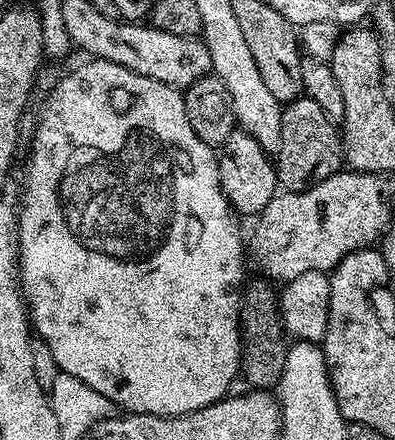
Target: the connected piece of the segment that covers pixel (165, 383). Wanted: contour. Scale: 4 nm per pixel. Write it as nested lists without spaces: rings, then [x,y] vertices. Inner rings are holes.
[[[85,60],[85,61],[89,61],[89,62],[85,62],[85,63],[83,63],[83,64],[82,64],[82,66],[81,66],[81,67],[79,67],[79,68],[78,68],[78,70],[73,70],[73,71],[71,71],[71,72],[70,72],[70,74],[69,74],[69,75],[67,75],[67,76],[66,76],[66,78],[65,78],[65,79],[63,79],[63,80],[62,80],[62,82],[61,82],[61,83],[59,83],[59,84],[58,84],[58,86],[57,86],[57,87],[55,87],[55,88],[54,88],[54,90],[53,90],[53,91],[51,91],[51,92],[50,92],[50,94],[49,94],[49,99],[47,99],[47,100],[46,100],[46,102],[45,102],[45,111],[43,111],[43,112],[42,112],[42,114],[41,114],[41,119],[40,119],[40,118],[39,118],[39,117],[38,117],[38,118],[37,118],[37,119],[36,119],[36,122],[35,122],[35,129],[34,129],[34,130],[33,130],[33,131],[32,131],[32,134],[31,134],[31,137],[33,137],[33,147],[31,147],[31,148],[30,148],[30,150],[29,150],[29,167],[27,167],[27,168],[26,168],[26,170],[25,170],[25,186],[24,186],[24,182],[23,182],[23,193],[22,193],[22,194],[21,194],[21,195],[20,195],[20,198],[19,198],[19,213],[20,213],[20,216],[21,216],[21,219],[20,219],[20,220],[19,220],[19,252],[20,252],[20,253],[21,253],[21,293],[22,293],[22,294],[24,294],[24,296],[25,296],[25,304],[26,304],[26,306],[28,306],[28,308],[29,308],[29,320],[30,320],[30,323],[31,323],[31,326],[32,326],[32,329],[33,329],[33,330],[34,330],[34,331],[35,331],[35,334],[36,334],[36,337],[39,337],[39,338],[43,338],[43,339],[45,339],[45,341],[46,341],[46,342],[48,342],[48,343],[49,343],[49,346],[50,346],[50,348],[51,348],[51,352],[53,352],[53,353],[54,353],[54,356],[55,356],[55,360],[56,360],[56,361],[57,361],[57,364],[58,364],[58,368],[59,368],[59,370],[60,370],[60,373],[63,373],[63,374],[70,374],[70,375],[71,375],[71,376],[75,376],[75,380],[79,380],[79,381],[80,381],[80,382],[82,382],[82,383],[83,383],[83,384],[87,384],[87,385],[88,385],[88,386],[90,386],[90,387],[91,387],[91,388],[95,388],[95,392],[99,392],[99,393],[100,393],[100,394],[102,394],[102,395],[103,395],[103,396],[107,396],[107,400],[111,400],[111,401],[112,401],[112,402],[113,402],[113,404],[114,404],[114,407],[117,407],[117,408],[120,408],[120,409],[121,409],[121,406],[122,406],[122,408],[123,408],[123,409],[122,409],[122,411],[125,411],[125,412],[128,412],[128,413],[131,413],[131,414],[154,414],[154,415],[155,415],[155,416],[159,416],[159,417],[160,417],[160,418],[179,418],[179,417],[181,417],[181,415],[182,415],[182,414],[193,414],[193,413],[194,413],[194,412],[195,412],[195,411],[197,411],[197,410],[202,410],[202,409],[203,409],[203,408],[207,408],[207,407],[208,407],[208,406],[213,406],[213,405],[215,405],[215,403],[217,403],[217,402],[219,402],[219,401],[222,401],[222,399],[224,399],[224,398],[225,398],[225,397],[226,397],[226,395],[228,395],[228,394],[229,394],[229,393],[230,393],[230,390],[229,390],[229,385],[231,385],[231,384],[232,384],[232,382],[233,382],[233,381],[235,381],[235,380],[236,380],[236,378],[239,378],[239,375],[240,375],[240,374],[241,374],[241,291],[242,291],[242,289],[243,289],[243,283],[244,283],[244,282],[245,282],[245,281],[246,281],[246,278],[247,278],[247,275],[245,275],[245,266],[246,266],[246,270],[247,270],[247,246],[246,246],[246,243],[245,243],[245,242],[244,242],[244,241],[243,241],[243,234],[242,234],[242,238],[241,238],[241,226],[240,226],[240,224],[239,224],[239,223],[237,223],[237,221],[239,221],[239,218],[238,218],[238,215],[237,215],[237,214],[236,214],[236,213],[235,213],[235,211],[234,211],[234,209],[233,209],[233,206],[232,206],[232,205],[231,205],[231,204],[230,204],[230,202],[229,202],[229,201],[228,201],[228,200],[227,200],[227,196],[226,196],[226,195],[225,195],[225,193],[224,193],[224,192],[223,192],[223,188],[222,188],[222,187],[221,187],[221,185],[220,185],[220,184],[219,184],[219,164],[218,164],[218,163],[217,163],[217,159],[218,159],[218,155],[217,155],[217,154],[216,154],[216,153],[215,153],[215,150],[214,150],[214,147],[211,147],[211,146],[208,146],[208,145],[207,145],[207,144],[203,144],[203,140],[199,140],[199,136],[195,136],[195,128],[191,128],[191,120],[187,120],[187,112],[186,112],[186,111],[185,111],[185,100],[184,100],[184,97],[183,97],[183,94],[182,94],[182,91],[181,91],[181,90],[180,90],[180,89],[178,89],[178,90],[176,90],[176,88],[175,88],[175,87],[176,87],[176,85],[173,85],[173,84],[170,84],[170,83],[168,83],[168,82],[160,82],[160,81],[159,81],[159,80],[151,80],[151,79],[150,79],[150,78],[148,78],[148,77],[147,77],[147,76],[139,76],[139,72],[131,72],[131,71],[130,71],[130,70],[128,70],[128,69],[127,69],[127,68],[123,68],[123,67],[122,67],[122,66],[120,66],[120,65],[119,65],[119,64],[115,64],[115,63],[114,63],[114,62],[103,62],[103,61],[100,61],[100,60]]]

